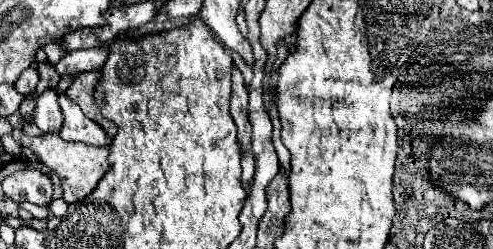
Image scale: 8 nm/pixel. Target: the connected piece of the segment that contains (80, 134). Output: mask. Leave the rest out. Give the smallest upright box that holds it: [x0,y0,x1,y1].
[59,94,109,146]

